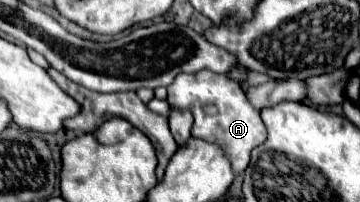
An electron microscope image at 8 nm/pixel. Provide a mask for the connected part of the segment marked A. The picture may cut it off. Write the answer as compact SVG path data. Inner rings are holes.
M208 69L194 75L180 73L168 87L168 103L176 111L192 113L192 137L220 145L230 159L234 175L244 173L250 163L250 151L266 141L266 127L260 119L260 111L244 95L240 83L228 75L220 75Z

